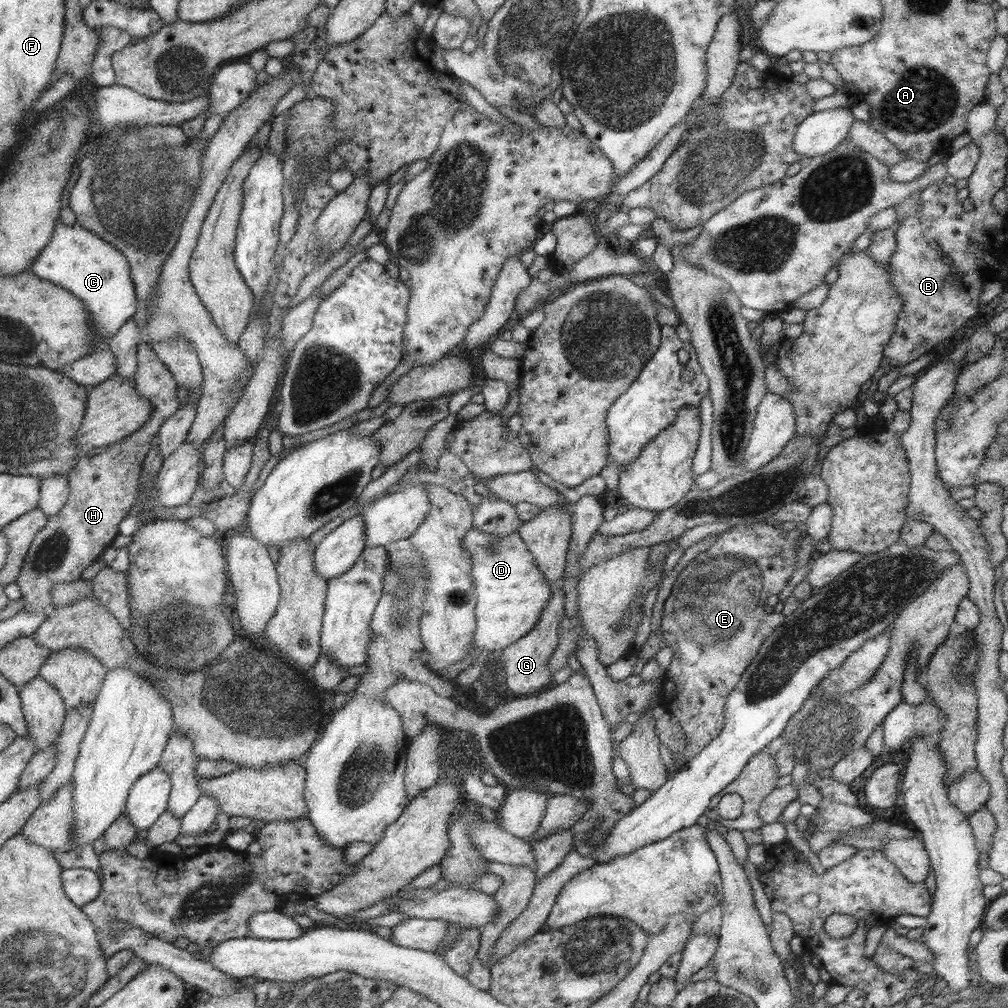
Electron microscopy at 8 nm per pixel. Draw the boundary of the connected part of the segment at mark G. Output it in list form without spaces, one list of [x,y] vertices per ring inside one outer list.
[[[555,584],[549,603],[541,611],[539,619],[531,627],[531,630],[498,652],[503,669],[503,682],[514,695],[522,694],[522,696],[528,696],[531,693],[533,694],[533,692],[537,693],[539,690],[543,690],[543,686],[549,684],[552,673],[547,668],[547,659],[551,656],[553,649],[557,647],[557,641],[559,641],[558,631],[560,630],[559,623],[563,619],[563,589],[559,587],[559,584]]]

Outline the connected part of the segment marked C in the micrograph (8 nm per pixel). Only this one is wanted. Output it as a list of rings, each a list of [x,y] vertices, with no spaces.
[[[76,222],[71,225],[55,223],[51,239],[32,260],[30,272],[36,278],[59,286],[83,304],[94,331],[95,344],[106,344],[130,317],[134,317],[138,303],[127,259],[115,246]]]

